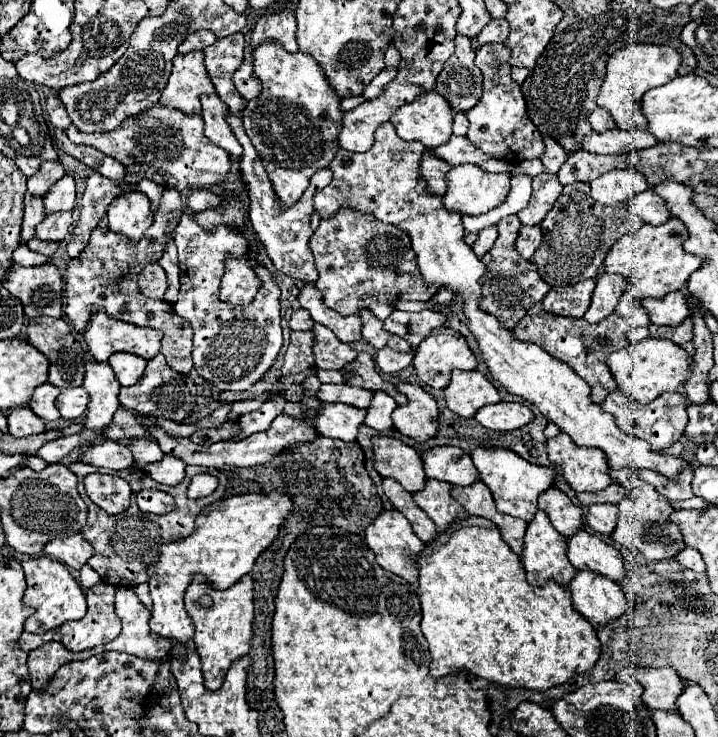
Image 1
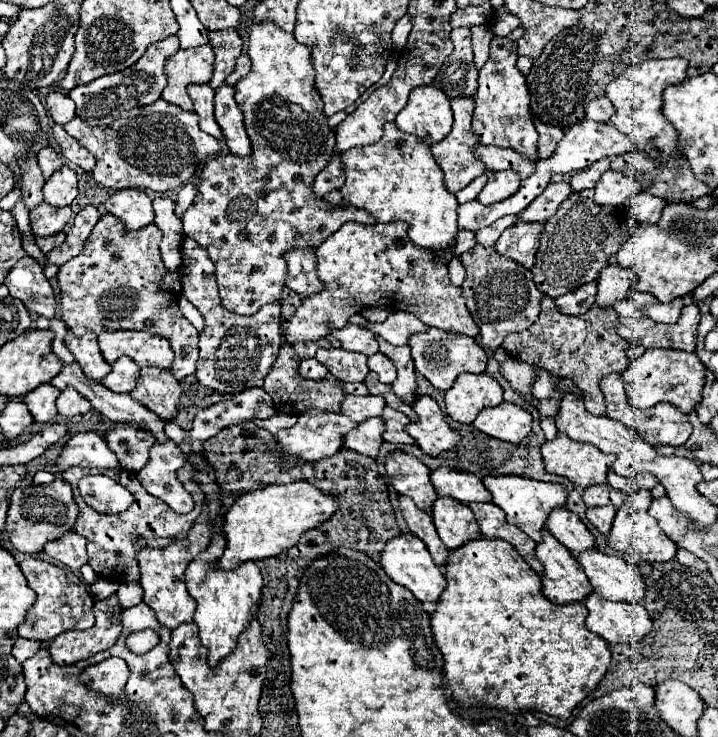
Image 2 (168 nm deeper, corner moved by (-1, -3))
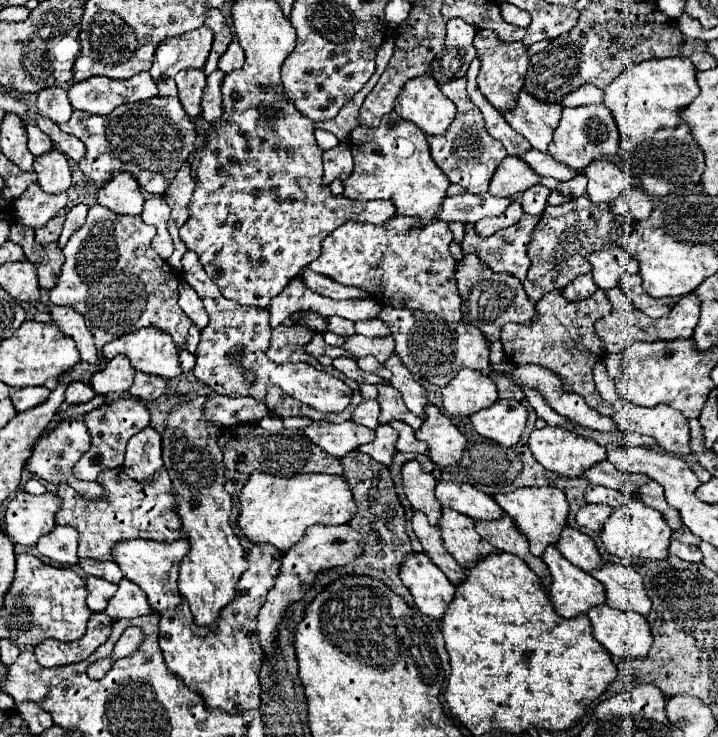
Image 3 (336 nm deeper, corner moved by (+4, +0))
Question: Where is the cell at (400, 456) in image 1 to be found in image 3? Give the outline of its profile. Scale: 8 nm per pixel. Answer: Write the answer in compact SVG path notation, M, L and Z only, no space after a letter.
M417 462L403 464L401 476L403 476L403 490L405 490L411 506L415 510L421 510L429 518L429 524L439 526L443 506L435 498L437 480L431 474L423 472Z

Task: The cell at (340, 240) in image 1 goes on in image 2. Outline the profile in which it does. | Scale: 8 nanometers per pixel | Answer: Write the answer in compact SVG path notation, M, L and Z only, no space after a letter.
M402 221L384 225L346 223L322 241L316 249L316 259L318 277L324 281L324 289L302 299L302 305L296 309L284 335L286 341L298 343L322 339L328 335L328 325L342 329L354 313L368 307L410 311L426 325L478 337L478 325L470 319L462 289L448 279L448 267L434 261L434 255L426 249L418 249L408 239L406 229L408 225Z

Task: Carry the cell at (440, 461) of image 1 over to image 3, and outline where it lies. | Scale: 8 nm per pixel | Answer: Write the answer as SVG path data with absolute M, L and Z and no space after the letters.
M439 482L435 494L445 508L457 510L473 520L497 520L505 514L491 496L483 494L481 490L475 490L469 484Z

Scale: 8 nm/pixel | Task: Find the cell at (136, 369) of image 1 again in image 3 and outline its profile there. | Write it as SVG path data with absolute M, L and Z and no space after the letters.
M115 356L113 360L107 360L107 366L97 372L91 378L93 390L113 390L113 392L125 392L133 384L135 370L129 364L129 358Z

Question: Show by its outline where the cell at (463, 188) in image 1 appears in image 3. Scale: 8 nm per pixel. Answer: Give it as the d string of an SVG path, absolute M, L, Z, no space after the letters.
M507 156L497 168L489 184L489 192L501 198L507 198L507 196L525 192L527 188L535 186L539 180L541 178L527 162L521 162L517 156Z

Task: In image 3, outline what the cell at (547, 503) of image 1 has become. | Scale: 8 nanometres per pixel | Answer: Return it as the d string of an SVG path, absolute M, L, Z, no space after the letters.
M565 526L561 532L561 540L557 542L557 550L575 566L579 566L585 572L591 572L595 568L601 568L605 562L597 552L597 546L591 536Z

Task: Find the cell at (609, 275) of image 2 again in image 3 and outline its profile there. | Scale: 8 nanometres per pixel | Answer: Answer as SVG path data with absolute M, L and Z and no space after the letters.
M611 242L607 246L611 248L603 248L589 254L591 276L601 290L615 288L623 274L639 272L639 262L637 258L633 258L633 254L629 254L627 250L621 250L617 242Z

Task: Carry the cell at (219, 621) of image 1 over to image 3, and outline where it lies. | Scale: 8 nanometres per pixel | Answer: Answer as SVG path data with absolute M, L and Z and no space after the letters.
M199 396L191 402L175 404L165 420L165 432L161 434L161 438L163 438L163 462L165 462L165 470L169 472L173 494L175 494L175 510L185 530L185 538L189 540L191 546L179 564L179 592L187 600L195 624L213 626L215 620L219 618L221 608L225 608L233 600L235 584L239 582L241 574L247 570L247 560L239 536L231 526L233 498L223 488L225 468L223 468L221 448L217 446L217 438L221 436L223 428L213 422L207 422L207 418L203 416L203 406L205 406L205 396Z

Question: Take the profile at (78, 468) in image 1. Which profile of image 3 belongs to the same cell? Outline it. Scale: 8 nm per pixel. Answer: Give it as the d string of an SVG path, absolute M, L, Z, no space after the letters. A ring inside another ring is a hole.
M121 468L103 470L99 480L107 480L105 496L99 500L87 500L75 488L59 484L57 496L61 498L61 510L55 514L57 524L73 526L79 532L79 556L95 560L111 560L115 542L129 538L147 538L155 542L173 542L183 534L179 516L173 510L171 480L167 470L161 468L149 482L137 482L123 474ZM115 480L115 484L111 482Z

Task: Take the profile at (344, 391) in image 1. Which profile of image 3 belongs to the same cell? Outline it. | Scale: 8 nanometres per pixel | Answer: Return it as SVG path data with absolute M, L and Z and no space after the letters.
M365 400L363 404L359 404L355 408L353 422L361 424L361 426L367 426L369 430L377 430L377 426L379 426L379 422L377 422L379 412L381 412L381 406L375 400Z

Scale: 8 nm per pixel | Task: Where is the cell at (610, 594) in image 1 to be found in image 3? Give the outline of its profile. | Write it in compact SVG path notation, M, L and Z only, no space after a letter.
M609 606L589 610L593 636L615 658L645 658L653 636L647 618L635 612L623 612Z

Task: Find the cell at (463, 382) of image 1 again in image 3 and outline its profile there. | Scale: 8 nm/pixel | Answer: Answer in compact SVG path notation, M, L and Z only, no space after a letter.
M463 368L445 388L443 406L453 416L471 416L481 408L493 406L497 400L497 388L493 380L471 368Z

